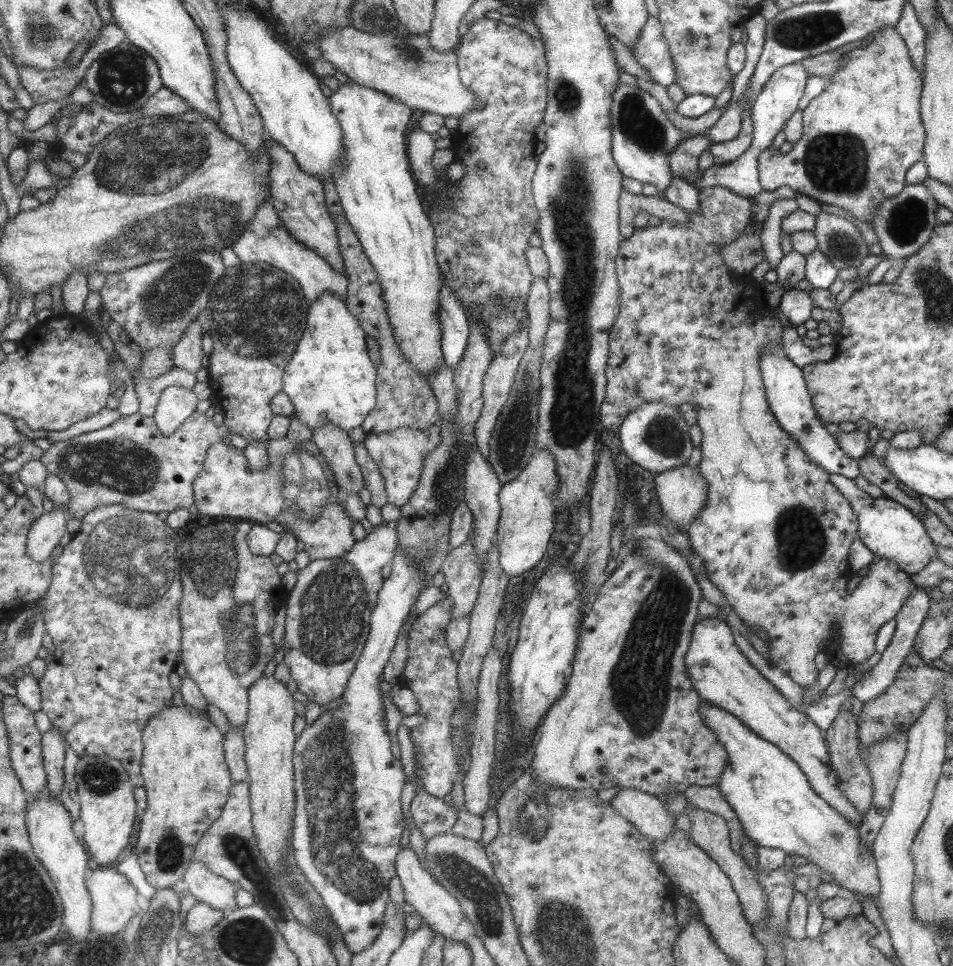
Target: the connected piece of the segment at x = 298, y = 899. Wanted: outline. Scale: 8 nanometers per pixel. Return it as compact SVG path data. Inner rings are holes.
M273 675L260 678L255 681L248 690L248 716L243 726L243 742L244 742L244 761L247 769L247 790L249 795L249 806L251 806L252 814L252 830L257 839L259 850L264 856L265 864L268 864L270 872L272 872L273 878L276 878L280 882L280 888L282 888L282 894L285 895L285 902L288 902L289 909L293 912L293 917L297 918L297 921L301 922L301 925L307 925L307 927L313 927L313 931L319 931L325 935L327 942L333 940L331 935L332 921L329 918L329 914L320 908L313 906L309 900L303 895L301 887L296 885L291 874L289 874L290 868L286 865L286 843L287 837L291 842L291 829L293 818L293 770L291 770L291 748L293 748L293 732L291 732L291 724L293 724L293 718L295 718L295 708L293 708L293 698L291 694L287 692L287 688L282 683L279 683Z

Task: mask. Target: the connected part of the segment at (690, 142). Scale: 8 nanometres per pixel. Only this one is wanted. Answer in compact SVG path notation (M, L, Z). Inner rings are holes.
M694 135L685 138L669 153L669 168L674 177L685 179L693 188L695 181L701 176L697 167L699 155L712 143L707 136Z

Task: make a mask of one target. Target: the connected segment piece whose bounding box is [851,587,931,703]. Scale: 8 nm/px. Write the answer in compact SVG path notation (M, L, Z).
M916 587L909 598L903 602L903 606L900 608L900 612L896 615L895 619L888 620L875 634L875 640L873 642L874 651L881 654L879 661L869 670L863 672L863 676L859 680L855 681L851 687L853 696L859 700L859 702L869 702L869 699L873 700L877 694L881 694L883 689L887 688L889 684L895 678L895 672L903 658L912 652L913 642L919 626L923 623L926 613L928 612L931 599L929 594L923 590L923 588Z

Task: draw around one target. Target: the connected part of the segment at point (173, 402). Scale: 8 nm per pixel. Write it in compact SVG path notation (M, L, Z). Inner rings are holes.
M167 386L158 395L152 420L165 435L173 433L195 410L198 400L189 389Z

